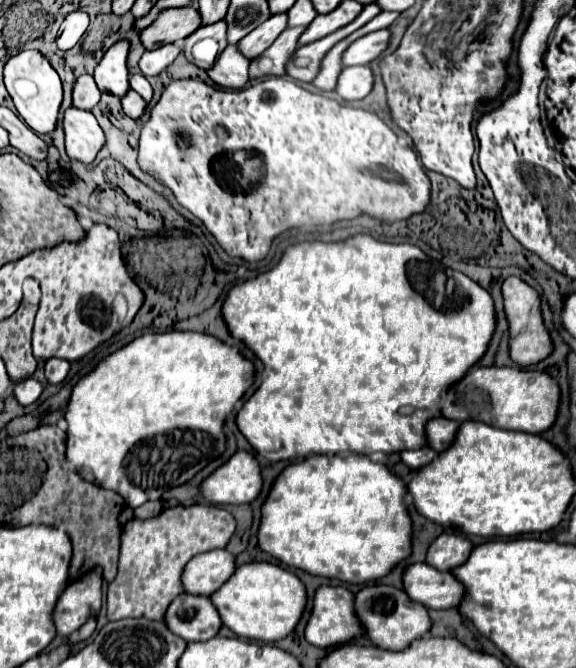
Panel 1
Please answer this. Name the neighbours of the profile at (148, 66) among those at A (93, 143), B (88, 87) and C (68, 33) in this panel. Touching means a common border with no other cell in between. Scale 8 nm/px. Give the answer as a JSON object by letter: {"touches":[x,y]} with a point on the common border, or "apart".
{"A":"apart","B":"apart","C":"apart"}

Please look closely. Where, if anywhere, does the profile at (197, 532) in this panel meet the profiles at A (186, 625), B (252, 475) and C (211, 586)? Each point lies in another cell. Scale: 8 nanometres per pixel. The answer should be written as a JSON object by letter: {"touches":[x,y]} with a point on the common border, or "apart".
{"A":{"touches":[171,604]},"B":{"touches":[214,503]},"C":{"touches":[190,561]}}

